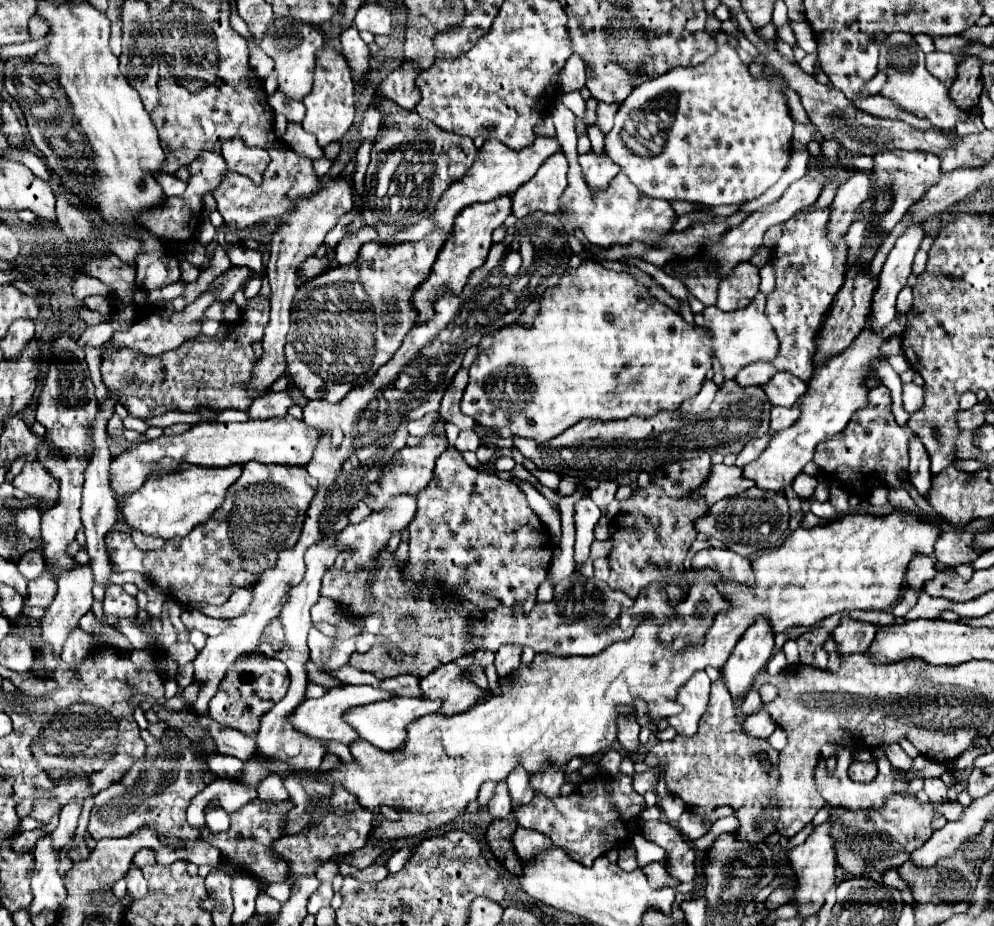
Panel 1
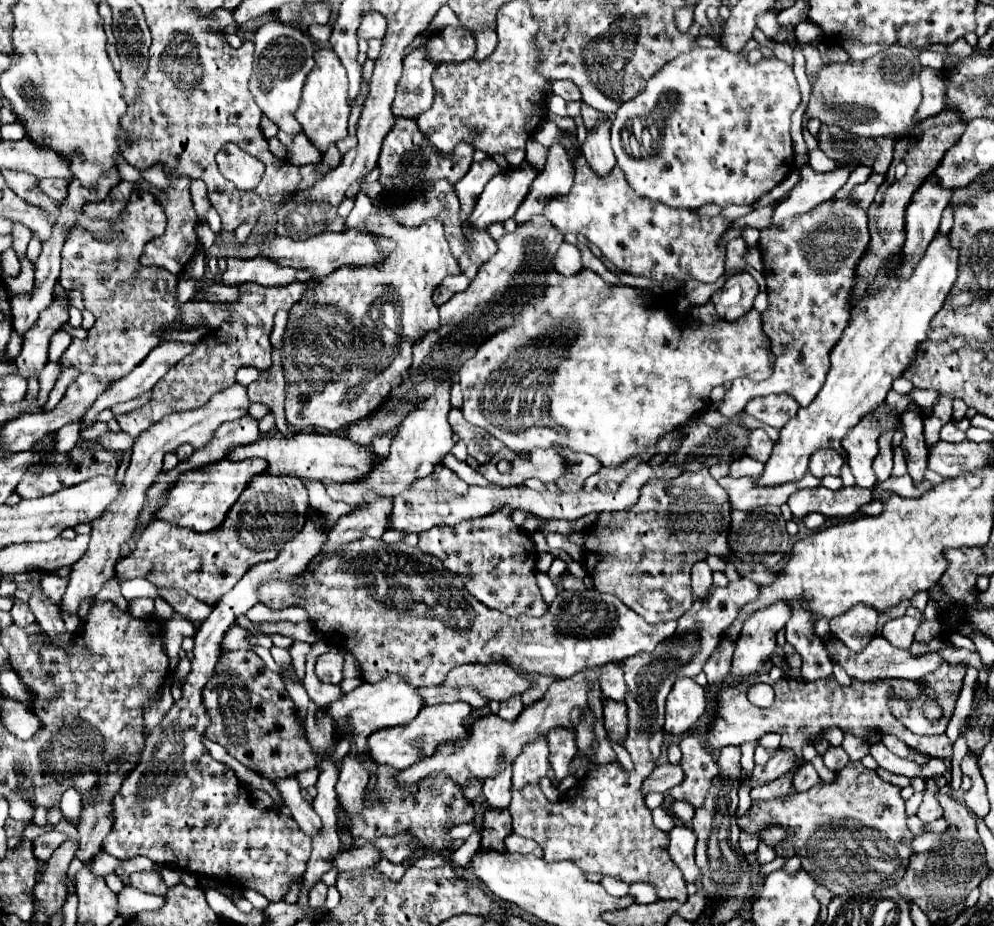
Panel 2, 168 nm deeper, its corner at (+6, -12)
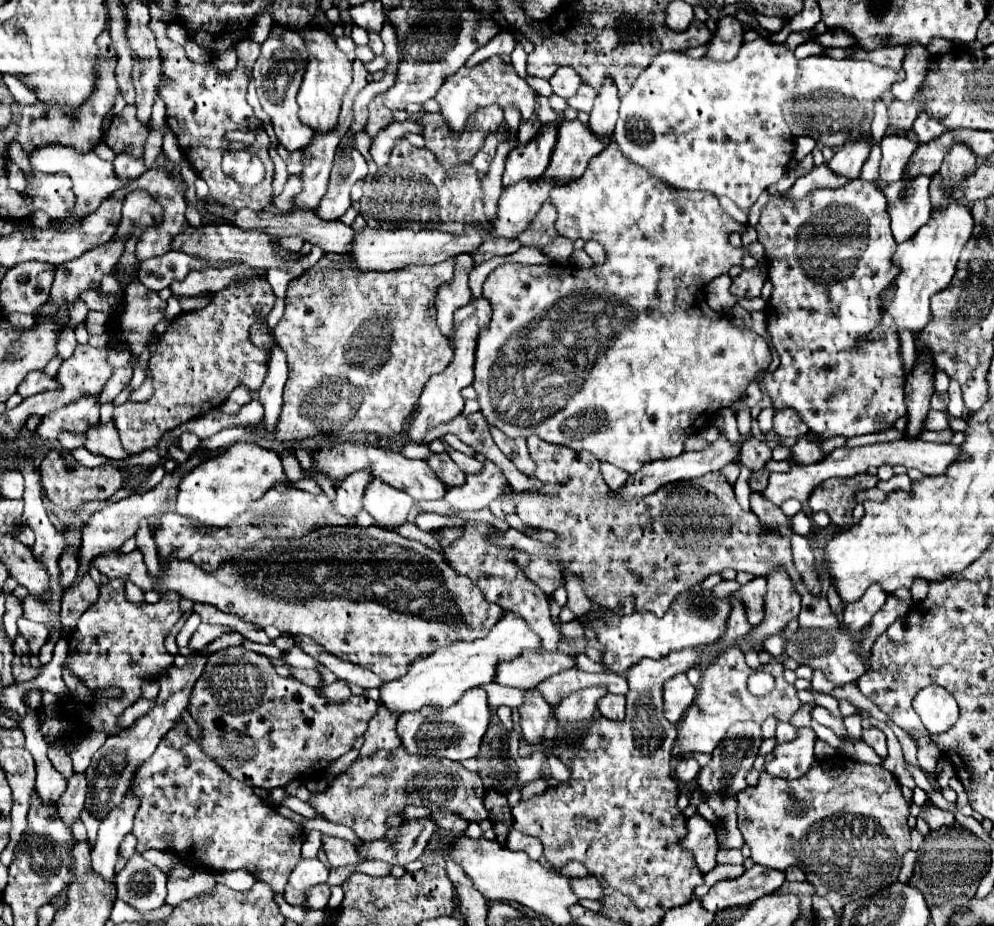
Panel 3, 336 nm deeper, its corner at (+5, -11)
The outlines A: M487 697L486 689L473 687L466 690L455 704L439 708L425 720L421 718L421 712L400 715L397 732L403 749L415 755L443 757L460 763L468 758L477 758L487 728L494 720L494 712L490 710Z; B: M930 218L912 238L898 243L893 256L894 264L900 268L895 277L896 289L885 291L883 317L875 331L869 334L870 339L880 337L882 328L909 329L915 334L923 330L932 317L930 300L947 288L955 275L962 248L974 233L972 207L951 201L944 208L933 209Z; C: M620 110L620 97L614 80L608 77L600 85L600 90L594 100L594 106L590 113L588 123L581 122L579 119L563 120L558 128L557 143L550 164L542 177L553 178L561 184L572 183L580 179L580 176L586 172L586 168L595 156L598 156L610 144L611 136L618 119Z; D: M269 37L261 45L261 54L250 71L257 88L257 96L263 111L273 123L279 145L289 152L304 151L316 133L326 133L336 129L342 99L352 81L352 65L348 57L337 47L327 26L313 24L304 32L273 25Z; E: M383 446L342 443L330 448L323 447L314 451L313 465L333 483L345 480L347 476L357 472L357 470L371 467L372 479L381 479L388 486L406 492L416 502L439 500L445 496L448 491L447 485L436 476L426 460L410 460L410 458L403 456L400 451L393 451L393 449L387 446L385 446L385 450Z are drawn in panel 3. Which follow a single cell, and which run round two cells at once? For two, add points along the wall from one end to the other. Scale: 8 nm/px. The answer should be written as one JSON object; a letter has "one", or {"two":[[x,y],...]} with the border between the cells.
{"A":"one","B":"one","C":{"two":[[588,122],[591,130],[601,138],[606,136],[610,138]]},"D":{"two":[[303,32],[302,39],[306,48],[307,61],[295,101],[298,117],[316,132]]},"E":"one"}

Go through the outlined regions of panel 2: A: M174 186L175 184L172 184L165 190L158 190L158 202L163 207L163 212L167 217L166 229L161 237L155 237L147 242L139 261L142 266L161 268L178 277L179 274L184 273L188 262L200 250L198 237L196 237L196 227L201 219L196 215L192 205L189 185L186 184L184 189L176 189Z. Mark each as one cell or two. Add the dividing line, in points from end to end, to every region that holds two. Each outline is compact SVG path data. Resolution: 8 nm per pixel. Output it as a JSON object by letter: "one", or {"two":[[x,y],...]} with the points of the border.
{"A":"one"}

